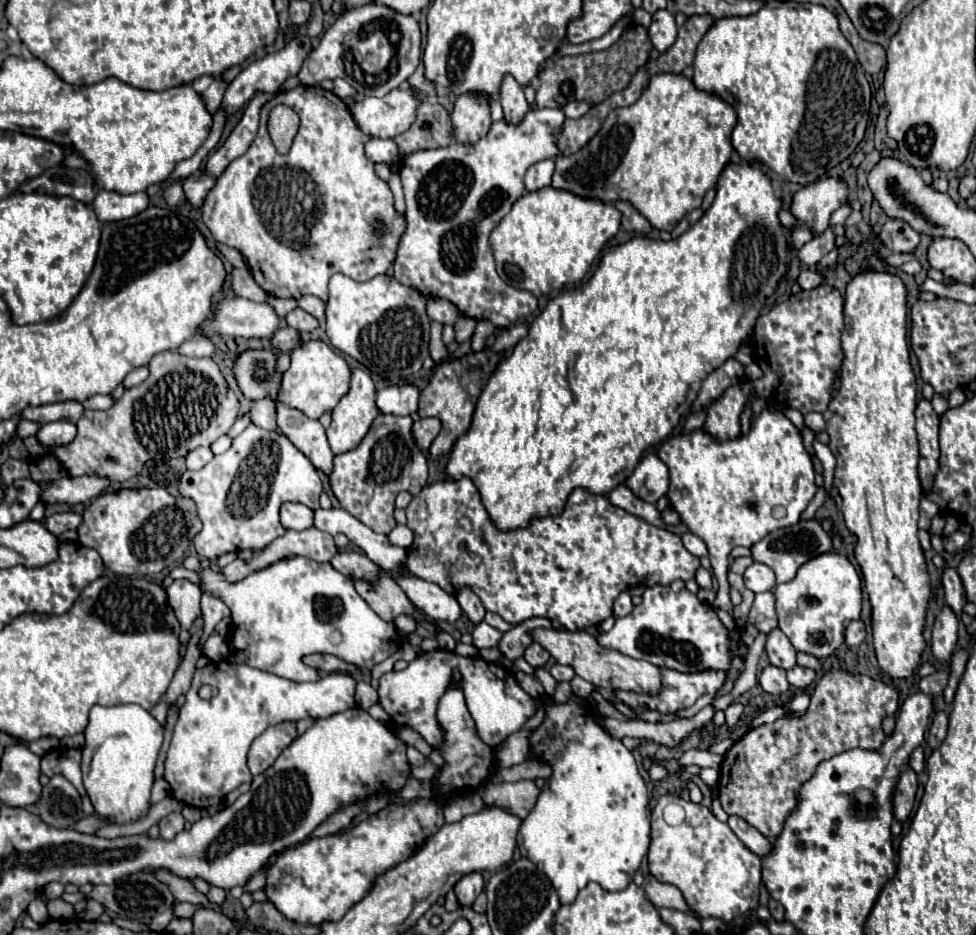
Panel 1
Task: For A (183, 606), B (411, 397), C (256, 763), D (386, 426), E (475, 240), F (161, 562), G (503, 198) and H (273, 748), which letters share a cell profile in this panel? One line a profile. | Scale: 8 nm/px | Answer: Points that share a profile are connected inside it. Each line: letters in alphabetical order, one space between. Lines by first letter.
A
B
C H
D
E G
F

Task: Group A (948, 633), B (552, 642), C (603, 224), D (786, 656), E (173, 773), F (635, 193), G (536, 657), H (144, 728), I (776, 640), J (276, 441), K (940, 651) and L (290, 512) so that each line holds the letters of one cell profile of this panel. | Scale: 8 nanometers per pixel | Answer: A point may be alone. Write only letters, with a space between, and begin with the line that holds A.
A K
B
C
D I
E
F
G
H
J
L

